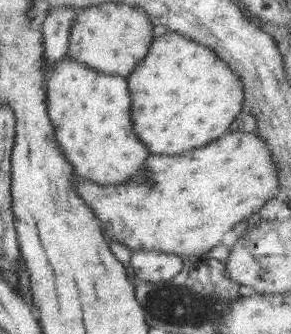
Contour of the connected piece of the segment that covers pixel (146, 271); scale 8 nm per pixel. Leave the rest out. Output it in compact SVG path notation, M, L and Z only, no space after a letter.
M153 250L133 252L129 264L135 269L134 277L144 282L173 280L183 267L179 256Z

